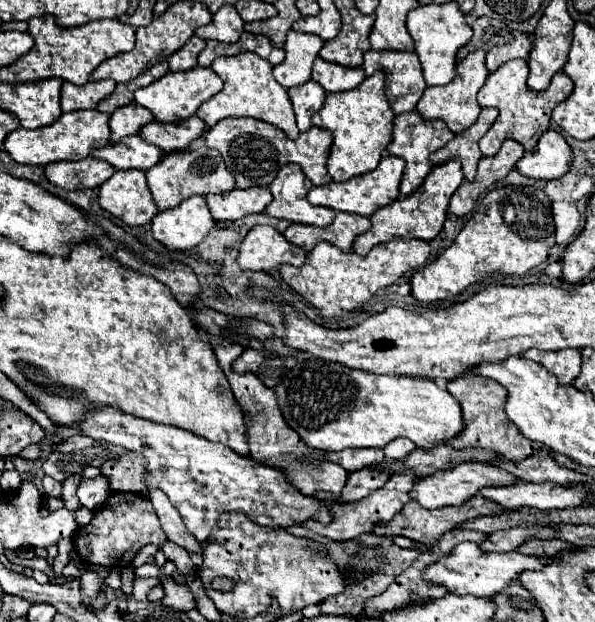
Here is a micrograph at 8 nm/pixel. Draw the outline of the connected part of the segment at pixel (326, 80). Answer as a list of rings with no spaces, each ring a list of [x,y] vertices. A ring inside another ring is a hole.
[[[315,59],[313,63],[313,79],[327,91],[349,91],[355,89],[363,79],[365,79],[365,71],[359,69],[349,69],[343,65],[333,65],[329,61],[323,59]]]

